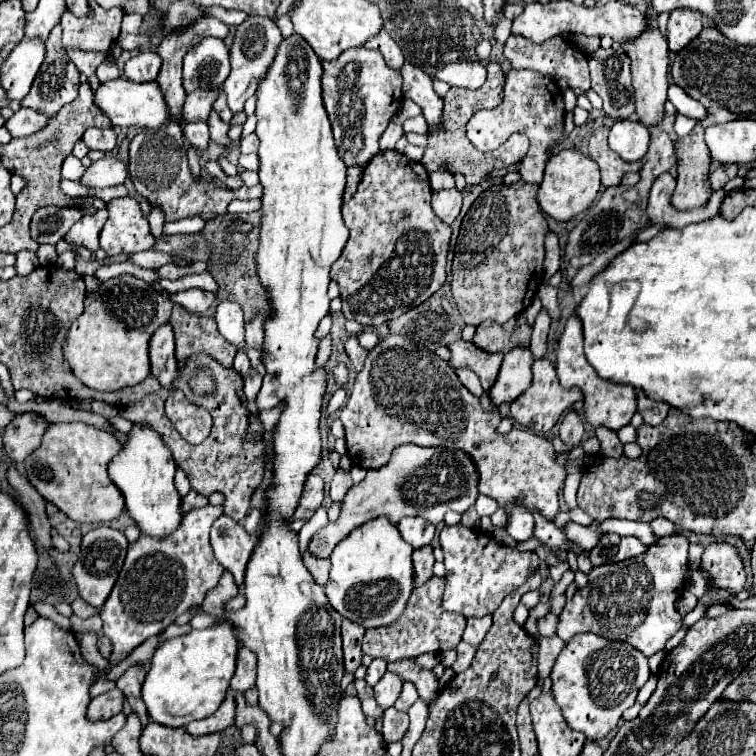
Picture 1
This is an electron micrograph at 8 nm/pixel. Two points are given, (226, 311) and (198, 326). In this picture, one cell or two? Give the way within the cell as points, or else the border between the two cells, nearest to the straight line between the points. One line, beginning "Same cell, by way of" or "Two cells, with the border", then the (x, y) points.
Two cells, with the border (212, 314), (214, 316), (214, 319), (216, 320), (218, 331), (230, 343), (232, 343), (234, 347), (236, 347), (237, 352)

